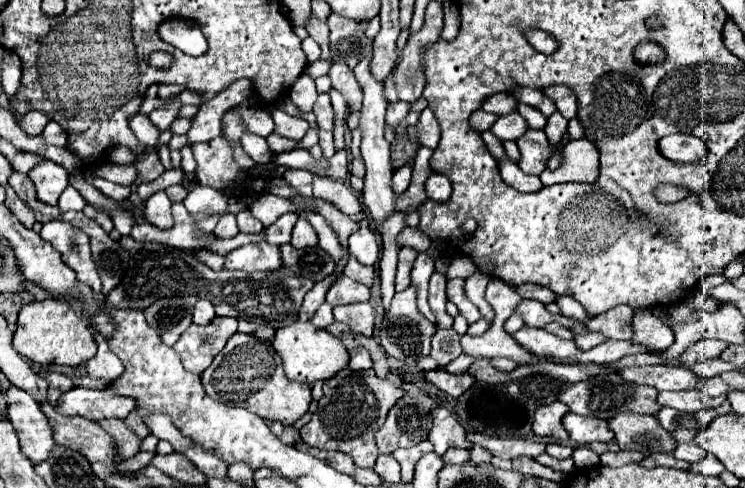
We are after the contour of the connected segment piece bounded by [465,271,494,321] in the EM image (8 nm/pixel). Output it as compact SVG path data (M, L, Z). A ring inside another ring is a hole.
M474 273L465 280L465 291L467 297L478 307L479 311L485 319L492 321L494 319L494 311L485 299L486 287L490 283L490 277L484 273Z

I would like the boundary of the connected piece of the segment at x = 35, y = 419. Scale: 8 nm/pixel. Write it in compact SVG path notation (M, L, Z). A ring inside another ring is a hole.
M10 387L8 389L8 419L16 429L16 435L20 439L20 451L36 465L42 463L44 459L48 459L48 455L56 449L56 441L54 441L54 429L50 427L46 415L42 413L40 405L34 399L28 399L28 395L24 391L20 391L18 387Z

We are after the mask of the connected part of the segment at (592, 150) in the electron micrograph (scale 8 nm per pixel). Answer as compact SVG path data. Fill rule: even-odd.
M586 137L578 141L566 143L564 163L556 171L544 171L540 175L542 185L556 185L556 183L598 183L600 169L598 169L598 149Z

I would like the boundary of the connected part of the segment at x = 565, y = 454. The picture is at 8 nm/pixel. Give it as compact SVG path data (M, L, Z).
M552 443L552 445L546 447L546 453L556 457L556 459L568 459L568 457L572 457L572 451L574 451L572 447L566 447L566 445L560 445L560 443Z

